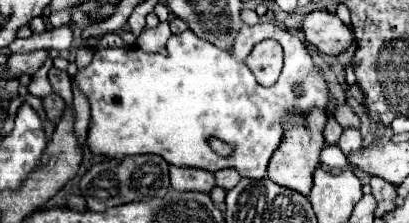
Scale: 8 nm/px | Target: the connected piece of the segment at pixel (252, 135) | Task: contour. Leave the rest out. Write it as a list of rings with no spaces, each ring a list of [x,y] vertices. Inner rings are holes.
[[[261,21],[259,25],[253,27],[243,25],[243,29],[235,39],[233,51],[221,51],[209,41],[195,37],[189,29],[183,31],[181,35],[171,35],[165,49],[167,53],[163,55],[163,53],[145,53],[139,47],[127,47],[127,49],[105,47],[95,51],[93,61],[87,67],[77,71],[73,81],[91,105],[87,145],[93,155],[123,159],[123,155],[153,153],[161,155],[163,159],[167,159],[169,165],[175,167],[199,167],[211,173],[225,167],[233,167],[241,177],[263,179],[267,173],[267,163],[283,139],[283,123],[293,123],[293,111],[303,113],[309,111],[311,107],[321,107],[331,111],[329,87],[323,79],[323,73],[313,65],[313,59],[305,49],[305,43],[297,35],[269,21]],[[263,39],[275,39],[285,51],[285,67],[273,87],[259,85],[251,69],[245,65],[245,57]],[[299,83],[303,87],[303,95],[295,97],[293,87]],[[209,137],[217,137],[233,145],[235,153],[231,157],[219,157],[209,147]]]

